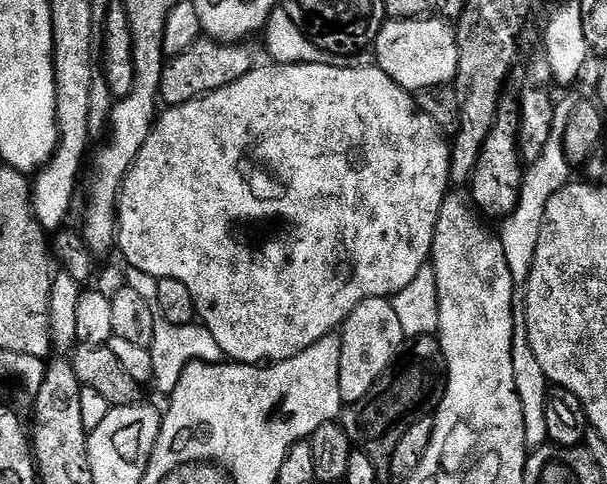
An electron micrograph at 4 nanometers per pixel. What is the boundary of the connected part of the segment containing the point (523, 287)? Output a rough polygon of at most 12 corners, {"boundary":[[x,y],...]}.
{"boundary":[[559,97],[541,159],[498,230],[513,275],[514,375],[528,448],[548,442],[549,382],[529,346],[527,280],[549,199],[572,180]]}

